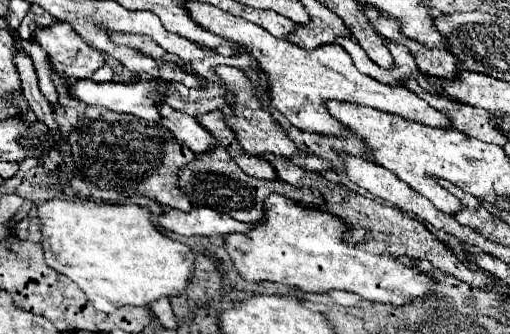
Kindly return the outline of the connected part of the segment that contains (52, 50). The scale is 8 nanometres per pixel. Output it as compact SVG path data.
M67 23L37 29L33 41L47 53L51 69L63 79L89 79L105 65L99 51L91 49Z

